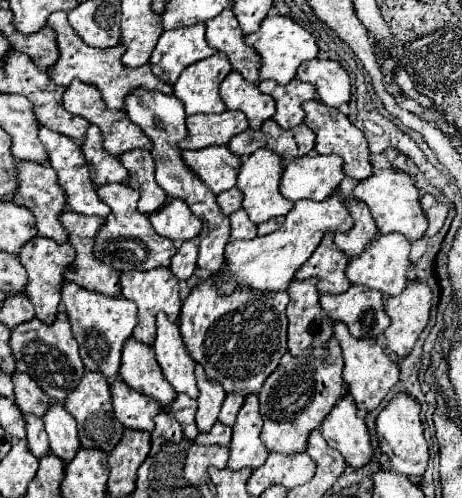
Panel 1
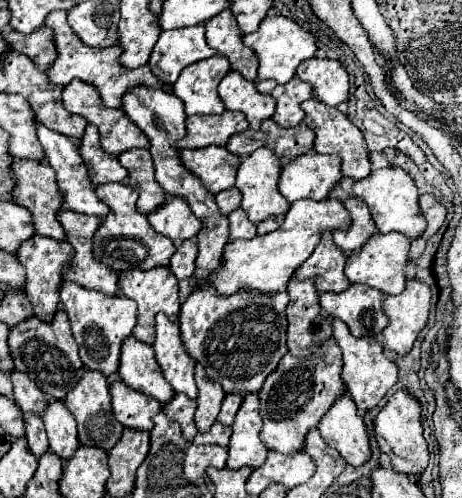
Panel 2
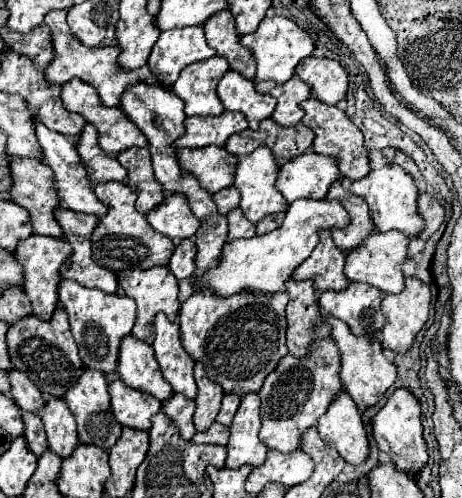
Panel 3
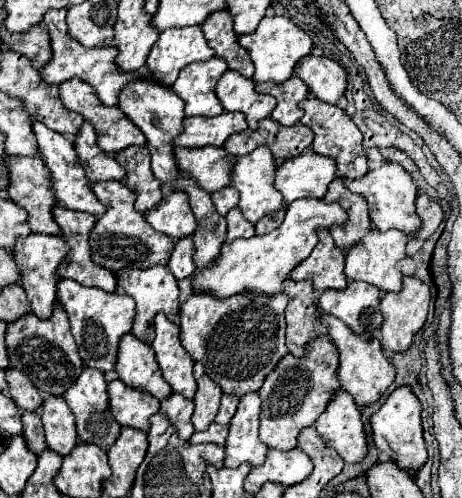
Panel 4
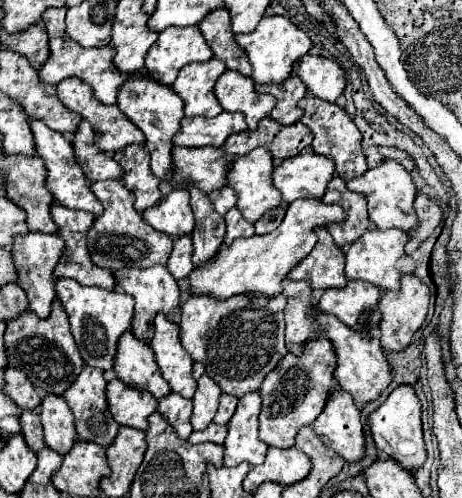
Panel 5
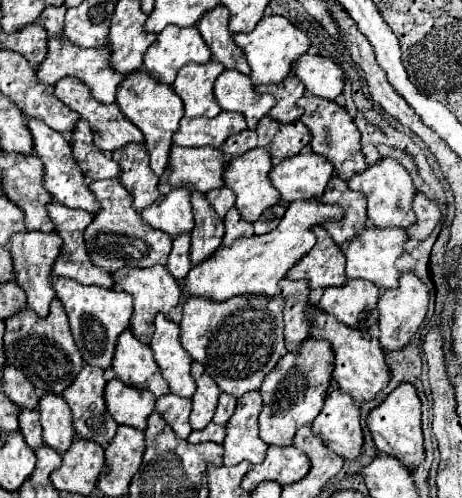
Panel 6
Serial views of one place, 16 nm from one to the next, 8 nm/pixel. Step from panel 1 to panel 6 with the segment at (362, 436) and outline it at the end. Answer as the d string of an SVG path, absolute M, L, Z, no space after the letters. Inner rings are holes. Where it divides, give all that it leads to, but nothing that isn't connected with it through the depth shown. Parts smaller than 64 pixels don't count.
M332 390L328 394L322 412L312 422L312 430L328 448L346 460L356 460L362 454L364 434L360 410L346 392Z

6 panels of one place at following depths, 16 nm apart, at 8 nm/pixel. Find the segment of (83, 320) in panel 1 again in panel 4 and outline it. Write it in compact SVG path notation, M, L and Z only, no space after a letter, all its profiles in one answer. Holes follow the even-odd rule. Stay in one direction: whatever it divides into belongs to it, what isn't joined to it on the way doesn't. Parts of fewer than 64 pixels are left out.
M60 280L58 282L58 300L68 312L72 336L80 348L82 362L90 368L98 368L102 372L110 372L116 366L118 356L118 342L124 334L132 330L136 306L134 300L126 294L108 294L100 292L100 288L86 288L72 280Z

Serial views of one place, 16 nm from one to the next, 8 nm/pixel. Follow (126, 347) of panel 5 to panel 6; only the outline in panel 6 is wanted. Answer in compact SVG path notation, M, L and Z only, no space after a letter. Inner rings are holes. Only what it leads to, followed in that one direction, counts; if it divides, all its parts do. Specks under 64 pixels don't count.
M130 330L118 338L112 370L116 372L116 378L126 386L150 390L156 398L168 394L168 384L164 384L164 378L156 368L150 346L136 340Z

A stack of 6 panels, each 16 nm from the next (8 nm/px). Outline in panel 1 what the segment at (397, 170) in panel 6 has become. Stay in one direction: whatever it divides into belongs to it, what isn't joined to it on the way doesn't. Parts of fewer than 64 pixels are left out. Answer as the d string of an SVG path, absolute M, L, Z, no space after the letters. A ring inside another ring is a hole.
M374 170L370 180L358 182L358 186L354 188L354 198L366 202L366 206L372 212L372 218L378 224L380 234L398 232L398 234L406 236L406 240L416 242L424 236L424 232L428 228L426 214L420 206L420 192L414 186L414 182L410 180L410 176L404 174L402 170Z

